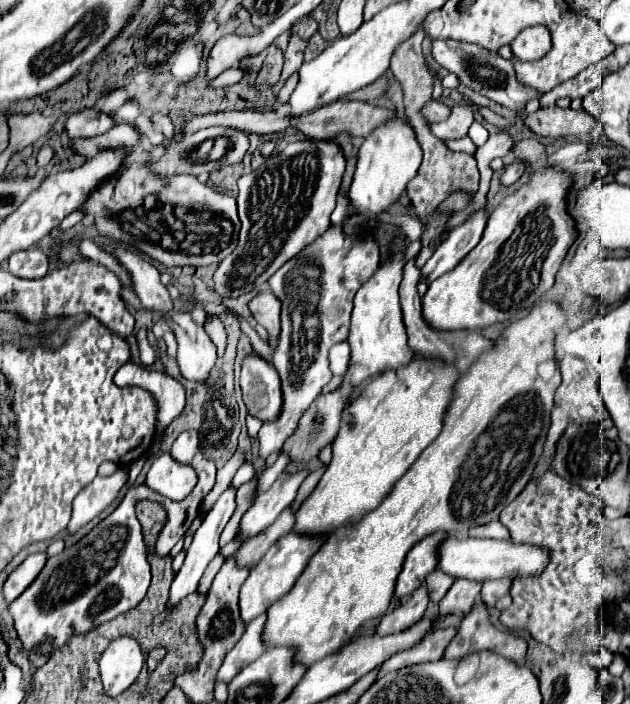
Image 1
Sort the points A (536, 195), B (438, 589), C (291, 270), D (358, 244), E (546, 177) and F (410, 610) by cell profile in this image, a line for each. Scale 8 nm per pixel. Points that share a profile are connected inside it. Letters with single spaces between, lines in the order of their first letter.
A E
B
C D
F

